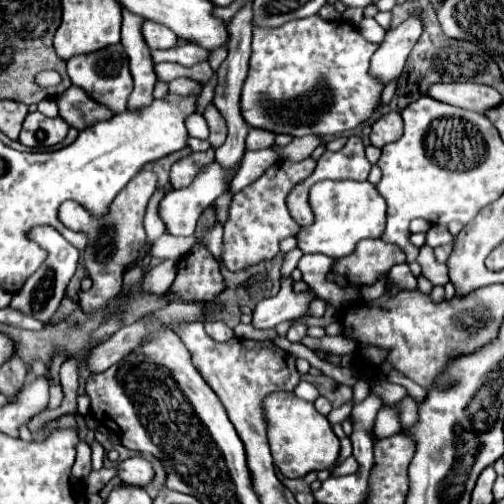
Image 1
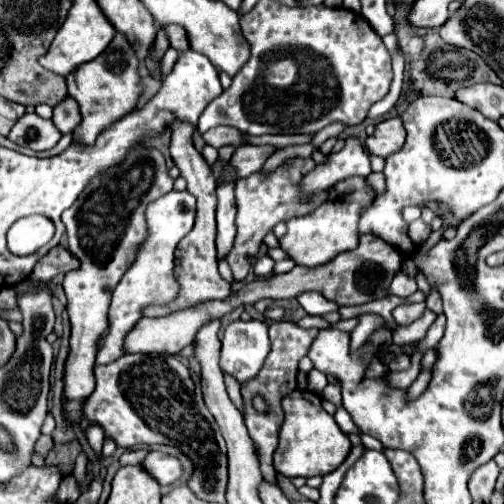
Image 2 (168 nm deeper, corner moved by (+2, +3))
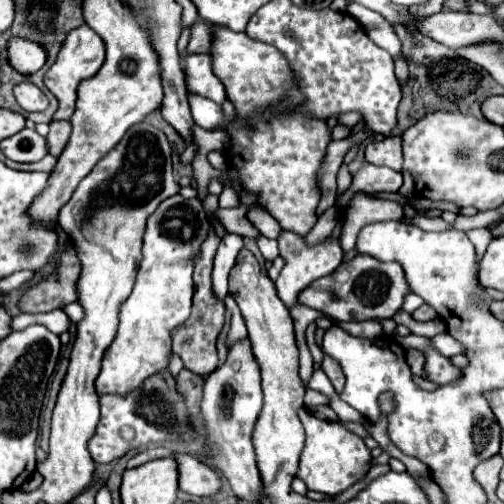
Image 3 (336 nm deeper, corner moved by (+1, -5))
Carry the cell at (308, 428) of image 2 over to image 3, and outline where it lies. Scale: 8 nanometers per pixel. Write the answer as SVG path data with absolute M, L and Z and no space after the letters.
M305 408L299 410L299 418L303 422L307 440L301 452L297 476L307 484L309 490L315 490L333 498L341 494L343 490L347 490L349 486L353 486L355 482L365 478L365 474L371 468L371 450L365 446L363 438L349 432L339 422L325 422L325 420L315 418Z

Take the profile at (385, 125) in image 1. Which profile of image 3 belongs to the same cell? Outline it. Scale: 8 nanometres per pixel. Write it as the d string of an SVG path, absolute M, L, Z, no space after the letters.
M393 136L393 138L379 138L373 140L367 150L365 150L365 158L369 164L375 166L387 166L393 170L401 170L403 168L403 154L401 154L401 138Z

